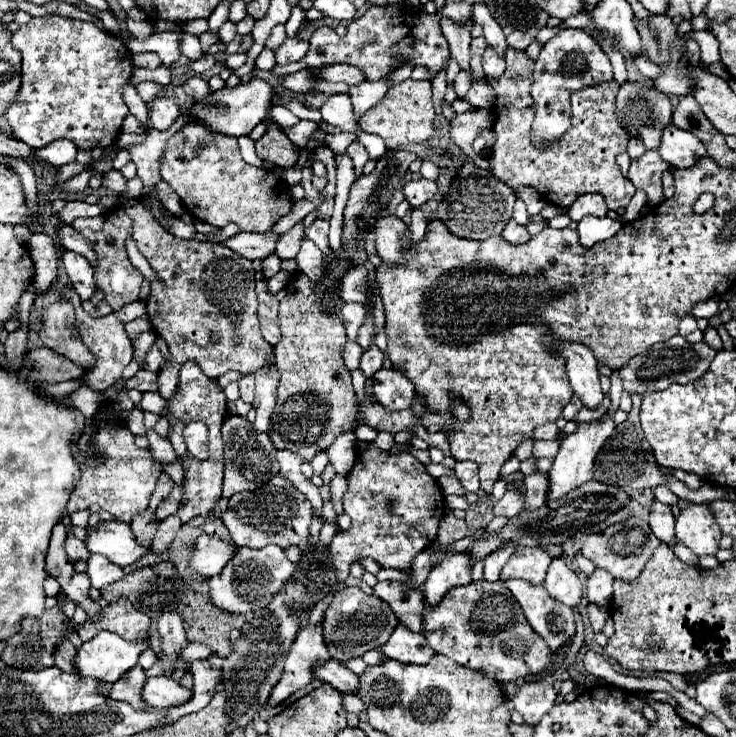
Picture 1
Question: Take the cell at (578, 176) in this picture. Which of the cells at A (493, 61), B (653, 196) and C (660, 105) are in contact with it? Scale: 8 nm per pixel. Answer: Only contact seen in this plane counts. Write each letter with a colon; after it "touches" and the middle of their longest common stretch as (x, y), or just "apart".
A: touches (504, 71)
B: touches (630, 181)
C: touches (616, 114)

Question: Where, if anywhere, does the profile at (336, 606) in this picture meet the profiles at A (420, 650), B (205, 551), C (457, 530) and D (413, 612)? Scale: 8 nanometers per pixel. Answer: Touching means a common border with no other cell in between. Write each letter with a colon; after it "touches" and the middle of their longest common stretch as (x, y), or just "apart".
A: touches (390, 636)
B: apart
C: apart
D: touches (388, 605)

